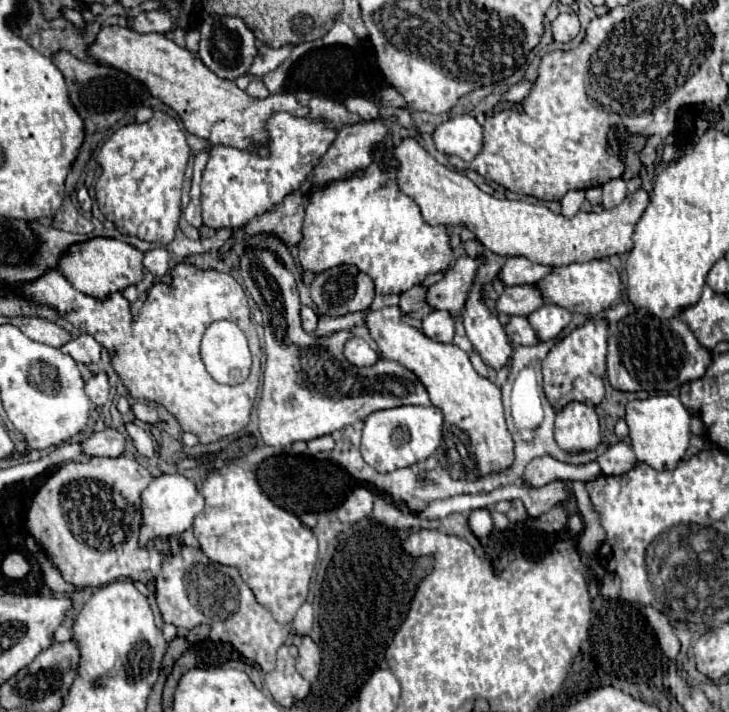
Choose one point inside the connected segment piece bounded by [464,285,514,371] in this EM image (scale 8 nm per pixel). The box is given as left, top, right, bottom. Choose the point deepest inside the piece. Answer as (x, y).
(483, 329)

